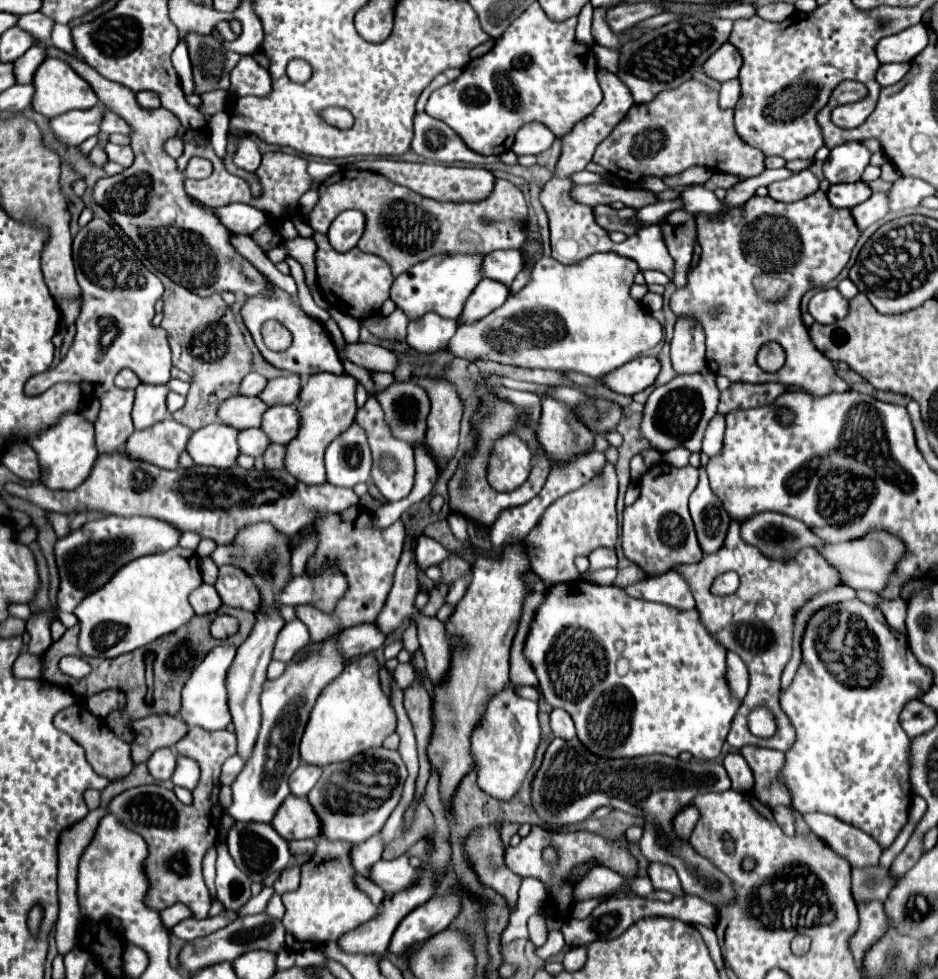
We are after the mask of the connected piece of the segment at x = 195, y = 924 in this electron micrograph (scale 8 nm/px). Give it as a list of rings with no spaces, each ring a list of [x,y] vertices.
[[[220,912],[218,916],[214,916],[214,918],[204,918],[204,920],[188,918],[188,920],[178,922],[178,924],[172,928],[172,934],[176,934],[178,938],[182,938],[182,940],[186,940],[186,942],[192,942],[192,940],[196,940],[196,938],[202,938],[202,936],[218,930],[220,926],[230,924],[234,918],[236,918],[234,912]]]

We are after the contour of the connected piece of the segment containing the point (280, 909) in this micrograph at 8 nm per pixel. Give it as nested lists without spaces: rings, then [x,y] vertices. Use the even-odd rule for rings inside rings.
[[[274,894],[272,898],[270,898],[270,902],[268,902],[268,906],[266,906],[266,914],[270,914],[270,916],[274,916],[274,918],[282,918],[284,916],[284,912],[286,912],[286,908],[284,908],[284,904],[282,904],[282,900],[280,900],[280,896],[278,894]]]

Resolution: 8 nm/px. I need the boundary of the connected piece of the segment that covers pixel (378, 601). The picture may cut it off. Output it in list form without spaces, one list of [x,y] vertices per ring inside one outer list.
[[[360,506],[348,508],[338,516],[326,516],[314,522],[314,526],[318,526],[320,532],[320,544],[316,554],[308,560],[308,570],[334,562],[346,574],[348,590],[338,602],[336,612],[332,616],[326,616],[310,606],[296,607],[296,615],[308,626],[312,642],[320,642],[326,636],[356,624],[374,622],[386,602],[386,596],[392,588],[394,570],[398,566],[404,546],[404,524],[402,520],[398,520],[388,530],[374,530],[370,524],[372,524],[372,514]]]

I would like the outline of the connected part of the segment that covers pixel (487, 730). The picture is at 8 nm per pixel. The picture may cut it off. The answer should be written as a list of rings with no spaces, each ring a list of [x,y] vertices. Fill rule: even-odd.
[[[508,682],[502,692],[492,696],[482,714],[482,724],[478,724],[470,736],[474,770],[478,774],[478,788],[500,802],[510,802],[518,796],[522,782],[532,768],[536,748],[540,744],[538,704],[520,698],[516,690],[518,686],[514,682]]]

